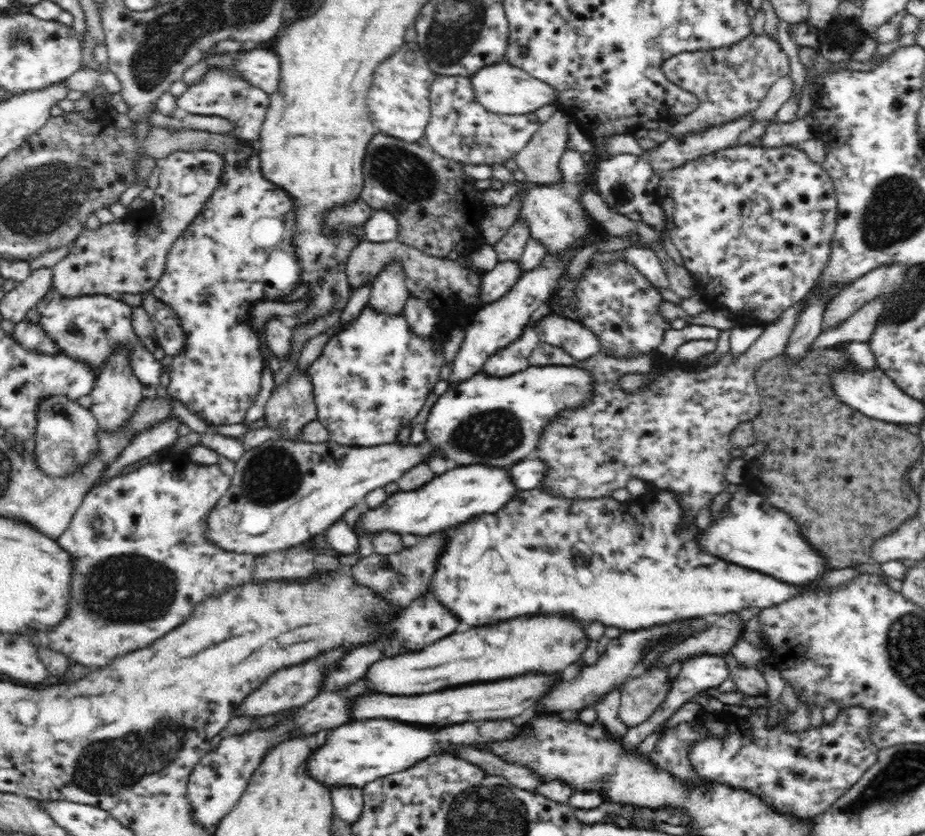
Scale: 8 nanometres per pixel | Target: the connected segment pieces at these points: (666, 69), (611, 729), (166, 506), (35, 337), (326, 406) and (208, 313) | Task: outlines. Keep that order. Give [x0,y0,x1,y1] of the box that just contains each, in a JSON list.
[[661,32,790,138],[591,688,628,741],[48,460,255,668],[12,319,60,356],[306,305,445,447],[150,152,301,426]]

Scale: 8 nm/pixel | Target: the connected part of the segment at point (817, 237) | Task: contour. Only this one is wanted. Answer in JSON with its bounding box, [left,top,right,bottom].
[654,144,838,323]

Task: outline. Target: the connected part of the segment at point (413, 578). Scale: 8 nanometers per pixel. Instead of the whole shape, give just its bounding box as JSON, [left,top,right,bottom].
[348,532,446,608]

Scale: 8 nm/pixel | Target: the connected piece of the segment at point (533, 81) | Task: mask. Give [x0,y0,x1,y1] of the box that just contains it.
[470,62,559,115]

